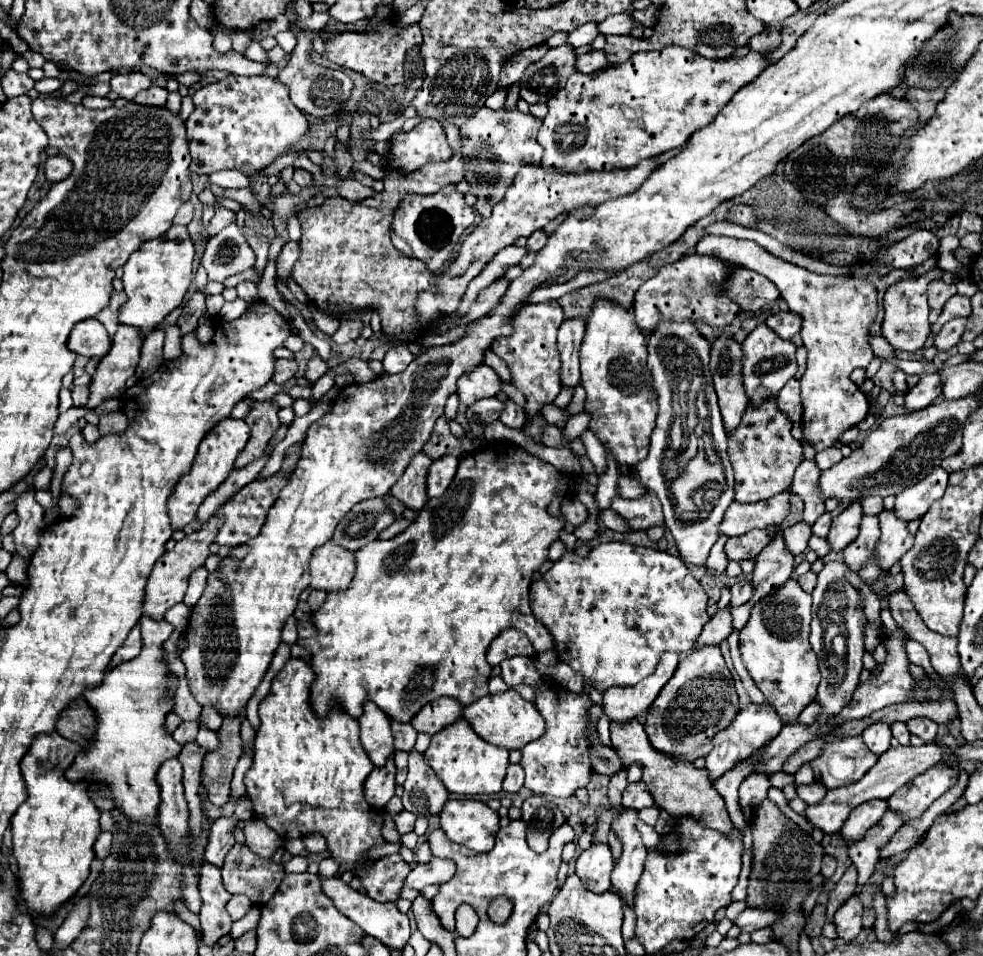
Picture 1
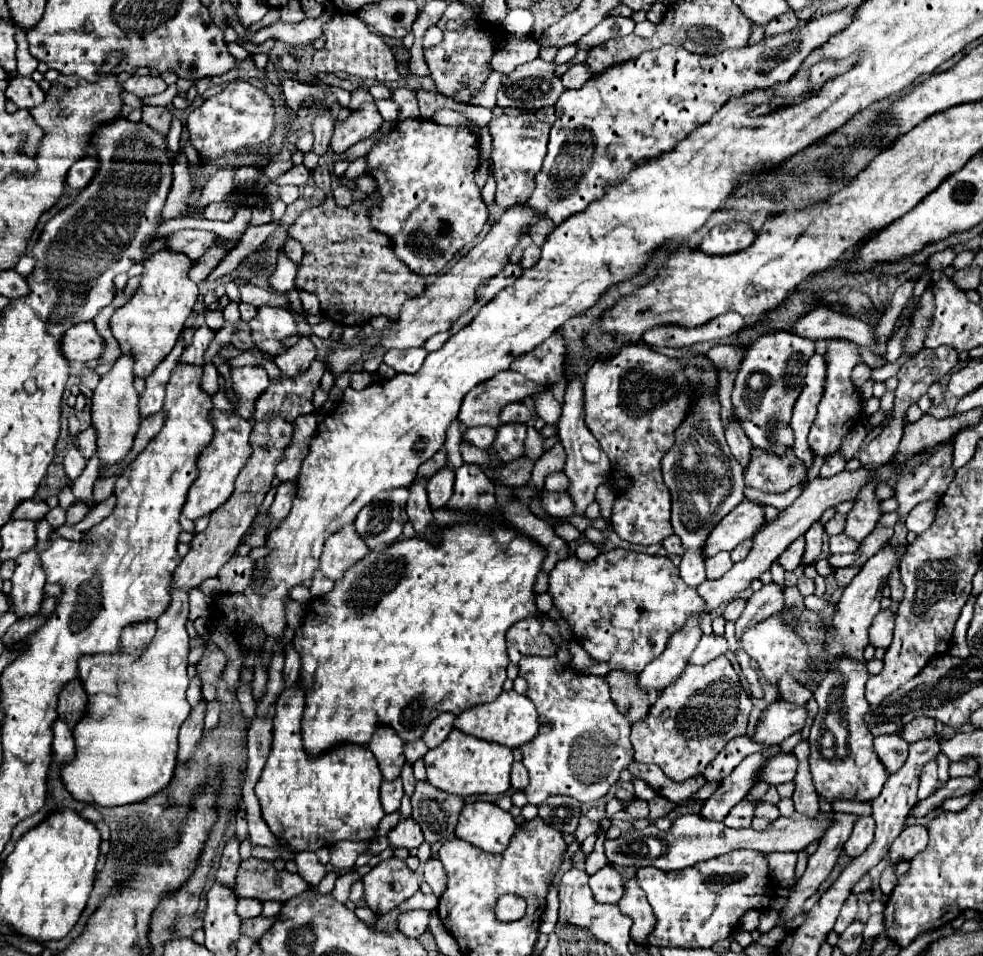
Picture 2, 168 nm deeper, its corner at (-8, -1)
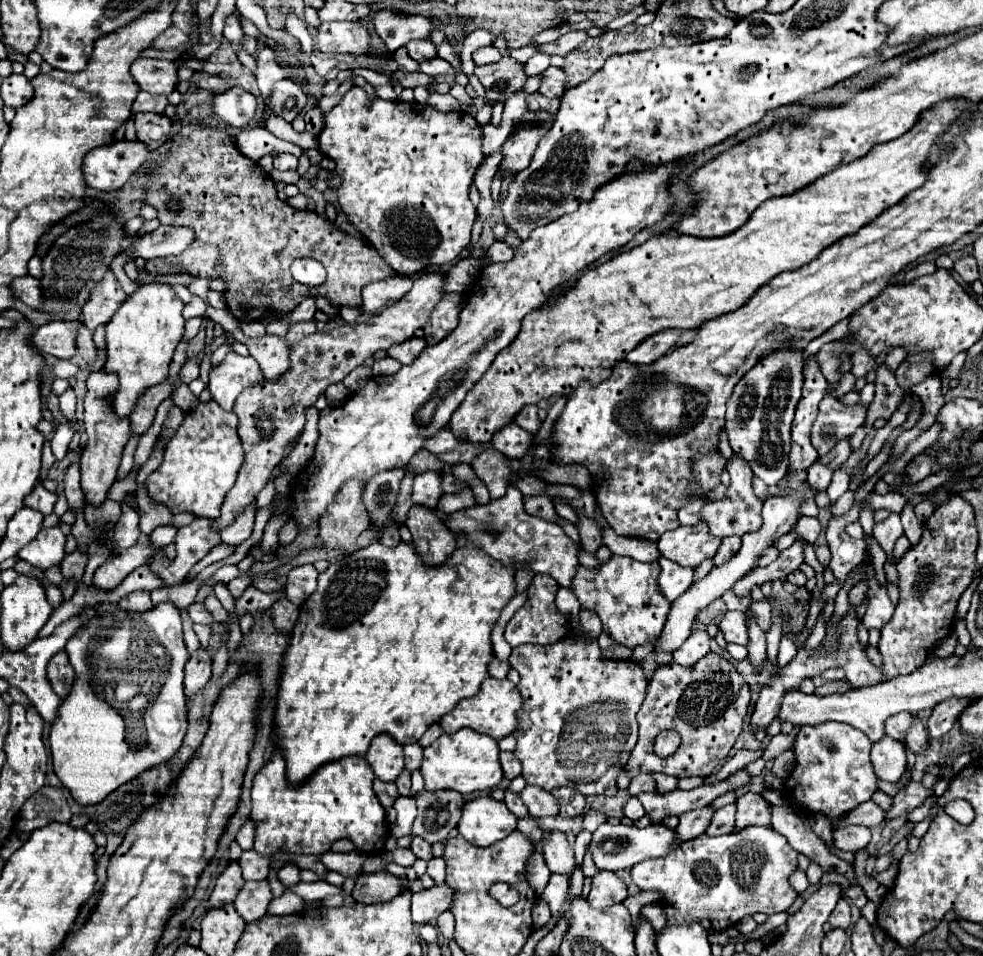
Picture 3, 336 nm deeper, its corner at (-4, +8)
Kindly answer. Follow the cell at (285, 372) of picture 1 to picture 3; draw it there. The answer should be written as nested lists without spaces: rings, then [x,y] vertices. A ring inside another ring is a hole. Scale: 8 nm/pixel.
[[[311,319],[311,321],[301,321],[301,323],[295,323],[291,329],[289,329],[289,333],[285,335],[285,339],[289,341],[289,345],[291,343],[295,343],[295,341],[299,341],[299,339],[303,339],[305,335],[311,335],[311,333],[315,333],[317,329],[315,329],[315,319]]]

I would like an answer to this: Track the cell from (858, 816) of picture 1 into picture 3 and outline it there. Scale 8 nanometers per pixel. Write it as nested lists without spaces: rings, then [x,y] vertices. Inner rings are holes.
[[[847,825],[833,829],[833,845],[841,851],[859,851],[871,841],[871,829],[861,825]]]

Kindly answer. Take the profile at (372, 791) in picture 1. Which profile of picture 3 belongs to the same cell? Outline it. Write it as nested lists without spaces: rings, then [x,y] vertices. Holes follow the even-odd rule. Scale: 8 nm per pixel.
[[[375,779],[373,781],[373,791],[375,791],[377,799],[381,801],[381,805],[385,809],[393,807],[393,801],[397,799],[397,787],[395,787],[395,783],[385,783],[381,779]]]

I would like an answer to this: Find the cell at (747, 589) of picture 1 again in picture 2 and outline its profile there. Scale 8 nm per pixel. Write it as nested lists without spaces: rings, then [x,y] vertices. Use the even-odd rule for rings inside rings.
[[[737,598],[737,600],[729,602],[727,608],[725,608],[725,612],[723,612],[725,620],[733,620],[733,622],[737,622],[737,618],[741,616],[741,612],[745,610],[745,604],[747,604],[745,598]]]

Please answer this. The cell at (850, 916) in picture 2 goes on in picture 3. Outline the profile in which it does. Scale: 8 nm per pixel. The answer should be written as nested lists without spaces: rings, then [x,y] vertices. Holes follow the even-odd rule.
[[[839,899],[837,907],[829,915],[829,923],[833,927],[839,927],[839,929],[847,929],[851,925],[851,913],[849,913],[849,905],[845,899]]]

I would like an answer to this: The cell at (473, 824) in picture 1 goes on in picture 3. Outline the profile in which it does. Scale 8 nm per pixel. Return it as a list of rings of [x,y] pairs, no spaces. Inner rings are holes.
[[[477,797],[463,807],[457,825],[459,835],[477,847],[489,847],[517,829],[517,817],[503,801],[491,797]]]

